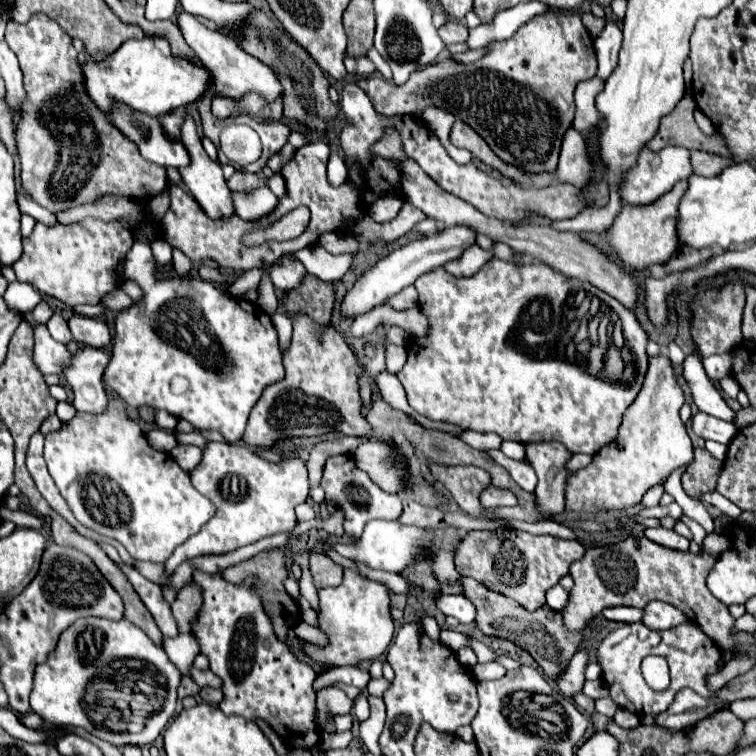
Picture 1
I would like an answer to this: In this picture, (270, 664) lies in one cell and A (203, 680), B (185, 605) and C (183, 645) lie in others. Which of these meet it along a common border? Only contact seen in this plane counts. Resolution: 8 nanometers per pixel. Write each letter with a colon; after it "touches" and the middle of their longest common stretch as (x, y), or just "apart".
A: touches (217, 676)
B: touches (200, 606)
C: touches (197, 641)

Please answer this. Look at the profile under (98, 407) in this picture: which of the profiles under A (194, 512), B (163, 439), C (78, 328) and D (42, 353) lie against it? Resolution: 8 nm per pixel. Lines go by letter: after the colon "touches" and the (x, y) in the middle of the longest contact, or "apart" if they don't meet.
A: touches (96, 414)
B: apart
C: touches (92, 346)
D: touches (68, 366)

